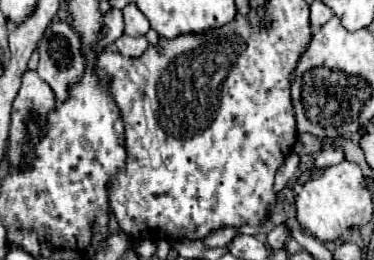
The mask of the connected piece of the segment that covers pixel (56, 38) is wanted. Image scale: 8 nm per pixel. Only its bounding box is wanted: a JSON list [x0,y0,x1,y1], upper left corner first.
[37,20,83,102]

